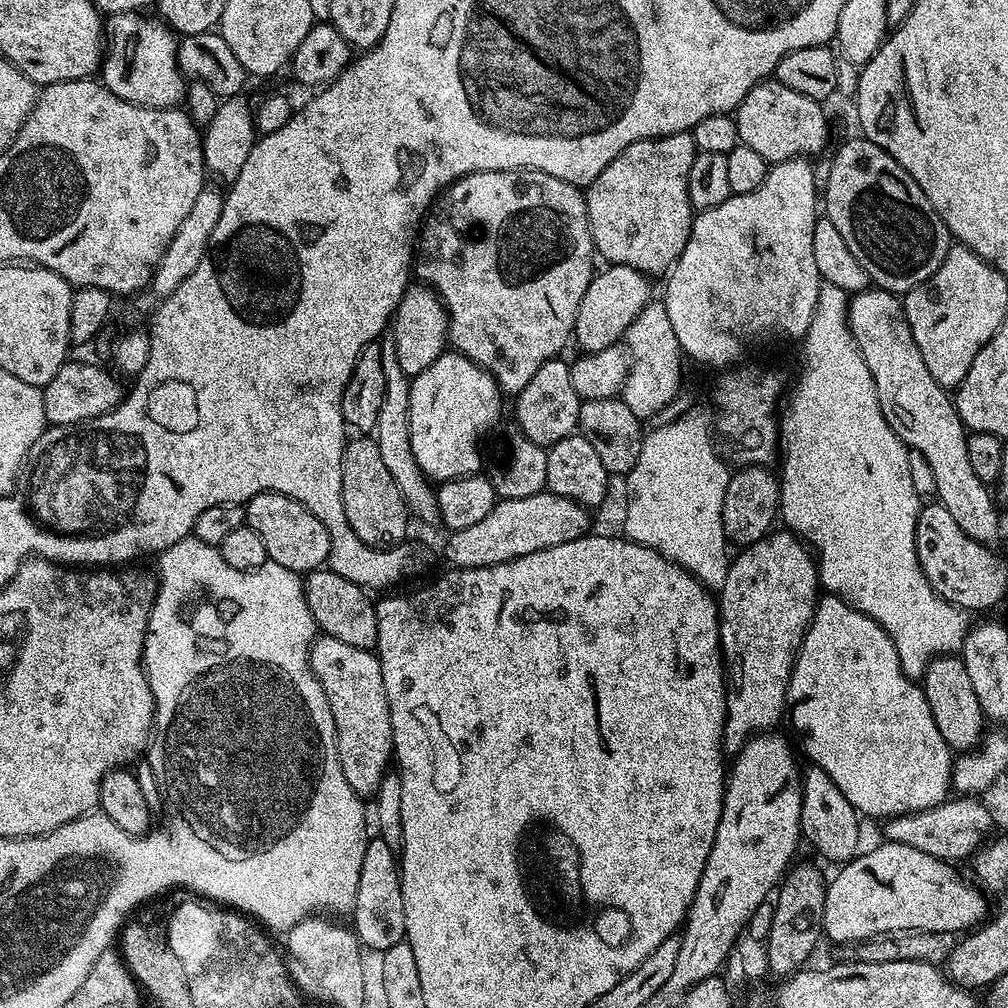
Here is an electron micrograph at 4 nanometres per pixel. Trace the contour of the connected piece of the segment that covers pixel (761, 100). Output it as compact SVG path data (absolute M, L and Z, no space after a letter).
M778 79L762 80L749 90L735 110L740 143L762 154L769 165L815 157L815 152L828 144L828 120L820 108L823 107L817 101L798 94L798 90L790 90L790 86L782 86Z

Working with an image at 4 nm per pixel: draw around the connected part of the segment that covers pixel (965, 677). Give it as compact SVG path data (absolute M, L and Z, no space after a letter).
M956 654L936 657L928 663L922 677L922 687L926 694L926 702L930 702L938 734L946 738L953 753L971 752L985 735L986 717L982 706L978 706L978 694L974 694L974 685L970 682L970 674L966 674L963 659Z

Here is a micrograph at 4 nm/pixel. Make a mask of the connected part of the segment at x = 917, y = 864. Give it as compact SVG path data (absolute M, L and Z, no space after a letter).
M880 842L877 848L872 848L869 852L861 851L837 871L841 872L833 880L831 877L827 881L823 935L827 939L829 936L836 944L856 946L889 934L913 930L964 934L975 929L989 915L988 904L984 901L985 893L975 883L967 884L952 868L955 867L951 863L930 854L922 854L922 850L914 850L914 846Z

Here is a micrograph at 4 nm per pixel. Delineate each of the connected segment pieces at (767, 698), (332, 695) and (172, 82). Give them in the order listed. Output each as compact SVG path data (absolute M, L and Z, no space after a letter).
M776 530L758 542L741 547L728 565L726 582L718 589L720 610L720 650L726 669L726 695L724 697L724 751L735 754L747 740L767 733L780 716L785 715L788 704L788 683L796 654L800 651L804 634L812 625L818 599L818 577L813 553L799 536Z
M321 635L312 641L308 661L312 667L312 673L316 675L326 694L326 702L330 702L330 714L334 718L336 727L336 745L338 746L338 758L342 762L342 774L346 774L346 782L350 782L352 789L361 798L375 797L379 784L394 760L390 706L386 698L386 682L382 682L379 655L367 648L346 646L346 642L338 642L338 638Z
M143 11L113 12L107 17L104 34L106 43L98 76L108 87L110 94L118 94L118 98L131 104L141 104L144 108L174 108L185 99L186 77L180 71L176 57L178 36L163 20L159 18L151 20Z

